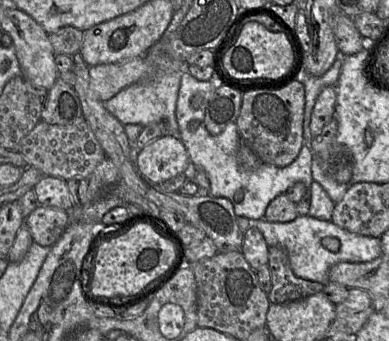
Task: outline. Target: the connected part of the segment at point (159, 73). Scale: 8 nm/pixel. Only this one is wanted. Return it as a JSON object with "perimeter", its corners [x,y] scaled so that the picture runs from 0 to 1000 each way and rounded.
{"perimeter":[[[380,176],[398,194],[393,223],[319,258],[270,299],[267,308],[316,367],[380,370],[398,361],[422,361],[427,367],[427,393],[460,402],[463,384],[452,346],[452,311],[468,214],[470,205],[481,205],[486,191],[440,179]]]}

